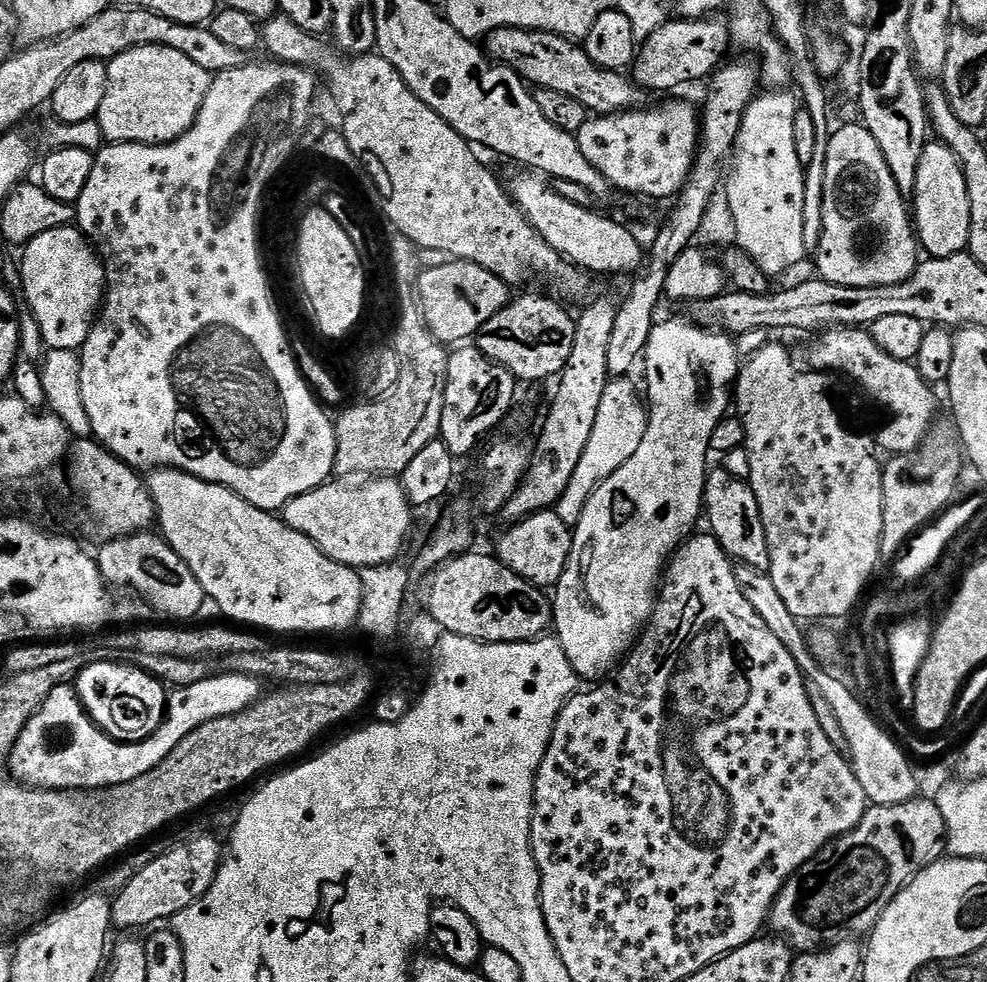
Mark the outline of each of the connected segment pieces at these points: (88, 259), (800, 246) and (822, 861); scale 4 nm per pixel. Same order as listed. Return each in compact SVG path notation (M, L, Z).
M76 226L51 228L23 245L20 260L22 296L41 328L45 345L71 352L83 348L106 291L104 266L88 237Z
M768 90L753 100L742 118L734 159L730 164L730 175L726 180L730 210L733 211L737 226L736 244L771 278L777 278L783 272L798 267L806 255L802 230L802 210L806 202L806 168L800 163L798 150L794 146L794 118L798 105L790 93L788 90Z
M917 798L907 800L901 804L878 804L869 807L865 812L862 822L852 832L848 832L845 836L838 836L832 843L820 851L818 856L810 858L804 865L785 882L782 891L776 895L776 900L772 903L772 911L770 913L770 928L773 928L777 937L783 938L792 945L797 953L814 952L827 945L835 944L838 940L845 938L864 938L871 933L876 927L876 923L882 918L882 914L886 910L886 906L890 906L890 902L894 902L894 898L902 889L906 887L920 871L926 866L930 866L935 860L941 859L945 855L948 846L946 821L942 818L942 811L936 805L935 799Z

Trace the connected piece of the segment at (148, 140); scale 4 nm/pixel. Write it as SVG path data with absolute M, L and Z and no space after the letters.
M151 44L141 48L131 48L115 58L107 61L108 89L106 98L102 98L102 106L98 106L96 121L102 130L105 141L113 144L169 144L174 142L198 118L198 110L202 110L202 102L212 85L213 73L202 70L198 62L186 58L173 48L161 44Z

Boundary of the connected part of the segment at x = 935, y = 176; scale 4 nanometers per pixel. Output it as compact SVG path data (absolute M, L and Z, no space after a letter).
M930 142L922 150L922 162L918 162L918 178L911 209L914 211L914 227L919 247L931 258L950 258L965 251L970 238L970 194L966 190L966 174L960 165L958 154L950 146Z

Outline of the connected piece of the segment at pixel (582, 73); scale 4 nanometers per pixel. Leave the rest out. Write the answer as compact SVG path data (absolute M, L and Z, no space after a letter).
M496 28L486 37L486 52L493 61L516 71L529 85L578 98L578 102L582 102L582 106L586 106L592 114L636 110L645 103L645 89L629 77L628 81L624 72L611 72L597 66L583 46L566 36L553 32L531 32L528 28Z

